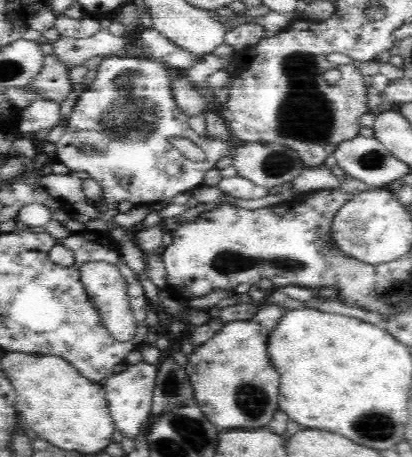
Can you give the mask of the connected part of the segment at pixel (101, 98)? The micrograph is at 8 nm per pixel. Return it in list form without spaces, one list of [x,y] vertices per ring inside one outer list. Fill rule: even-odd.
[[[110,56],[105,57],[100,67],[97,71],[97,76],[95,82],[86,89],[83,94],[78,98],[76,105],[73,107],[72,113],[70,117],[65,122],[66,124],[66,132],[63,136],[55,143],[56,144],[56,157],[55,160],[61,164],[65,164],[67,168],[69,168],[70,172],[81,172],[85,171],[89,173],[89,176],[93,178],[93,180],[97,180],[102,188],[102,194],[99,199],[96,201],[92,201],[92,204],[104,210],[107,204],[117,204],[119,202],[123,202],[123,200],[127,200],[127,202],[132,202],[134,205],[138,204],[152,204],[157,203],[162,200],[169,200],[175,198],[177,194],[183,194],[187,192],[187,190],[193,190],[198,188],[200,185],[203,185],[203,178],[205,178],[205,172],[207,170],[211,170],[211,168],[215,168],[217,162],[221,160],[221,158],[225,158],[225,156],[230,156],[233,153],[233,150],[236,147],[235,141],[223,140],[219,137],[213,137],[211,135],[202,135],[195,133],[191,127],[189,127],[189,115],[186,115],[176,104],[174,95],[173,95],[173,79],[169,75],[169,70],[167,69],[167,64],[163,64],[163,61],[147,59],[144,56],[140,56],[138,58],[121,58],[121,56]],[[79,130],[97,130],[97,132],[101,132],[105,134],[105,142],[107,142],[107,146],[103,148],[103,144],[100,146],[93,146],[89,144],[85,144],[81,142],[83,140],[83,134],[79,134]],[[175,138],[189,138],[191,142],[195,142],[203,152],[205,152],[206,159],[204,161],[191,161],[189,158],[186,158],[175,146],[173,146],[173,142],[171,140],[175,140]]]

